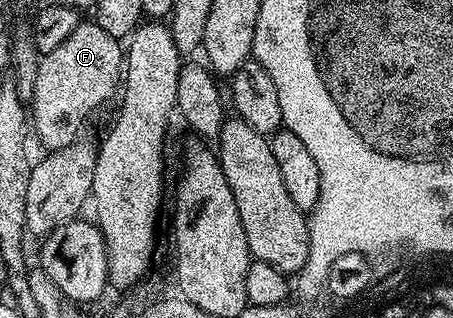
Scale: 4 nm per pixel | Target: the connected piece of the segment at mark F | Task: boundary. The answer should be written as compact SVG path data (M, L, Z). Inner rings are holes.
M84 20L57 47L40 60L33 99L29 104L29 121L44 150L54 151L72 145L80 136L79 128L94 109L116 96L125 69L125 49L109 31L101 31L94 20Z

